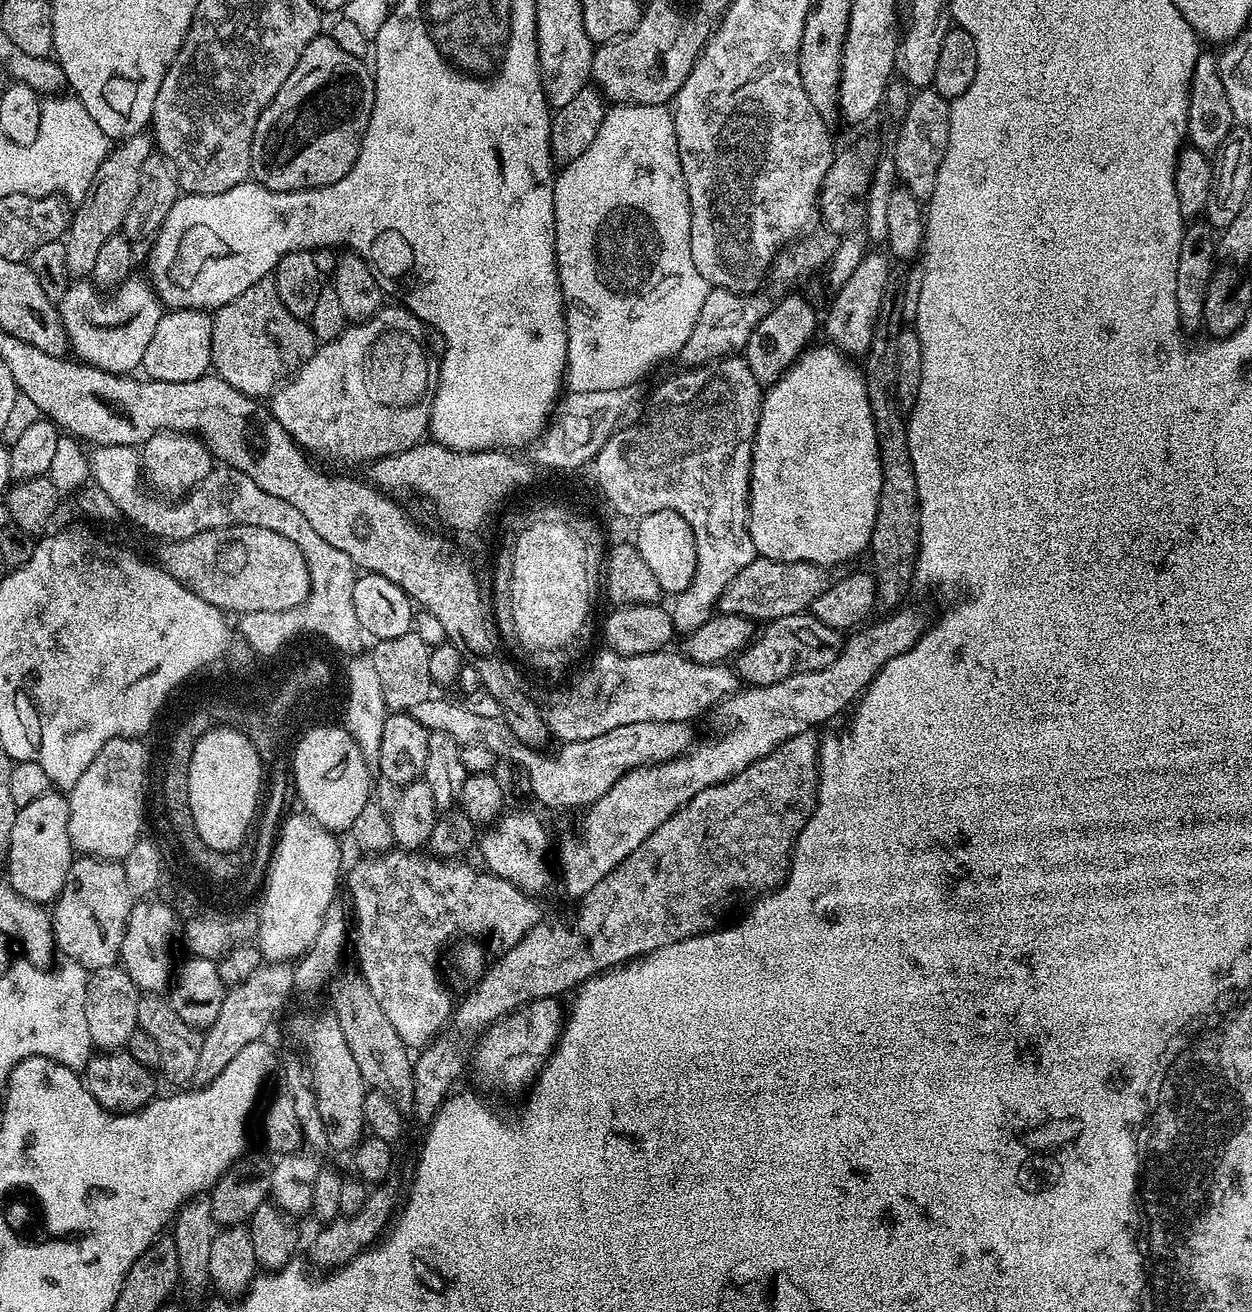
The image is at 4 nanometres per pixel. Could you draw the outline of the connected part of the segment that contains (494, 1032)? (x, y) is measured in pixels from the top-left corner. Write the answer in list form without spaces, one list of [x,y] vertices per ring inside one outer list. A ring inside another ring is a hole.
[[[556,998],[533,1000],[517,1008],[509,1016],[496,1020],[479,1033],[476,1049],[470,1052],[470,1068],[476,1071],[476,1080],[484,1088],[501,1088],[504,1092],[527,1089],[535,1081],[537,1074],[551,1056],[560,1040],[562,1012]]]

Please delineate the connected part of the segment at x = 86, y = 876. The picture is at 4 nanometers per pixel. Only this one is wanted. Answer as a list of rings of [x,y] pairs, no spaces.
[[[77,855],[59,896],[50,908],[52,933],[59,955],[71,963],[81,964],[89,973],[113,967],[120,959],[122,938],[126,934],[126,922],[133,903],[123,863]]]

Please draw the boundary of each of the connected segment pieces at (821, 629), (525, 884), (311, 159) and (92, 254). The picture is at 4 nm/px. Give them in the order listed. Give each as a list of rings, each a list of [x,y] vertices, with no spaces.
[[[808,610],[767,621],[761,628],[764,629],[761,632],[759,629],[753,635],[751,642],[734,660],[734,671],[737,677],[745,685],[753,688],[770,686],[794,674],[822,670],[822,666],[830,666],[830,662],[838,658],[845,642],[841,629],[826,626],[826,622],[822,622]]]
[[[508,812],[495,821],[494,827],[479,837],[478,851],[488,862],[487,871],[504,880],[509,880],[515,888],[521,888],[529,894],[540,891],[554,880],[554,868],[548,865],[548,832],[544,824],[532,812]]]
[[[328,34],[316,36],[310,46],[302,50],[298,66],[290,70],[290,78],[282,82],[282,90],[274,94],[274,98],[258,118],[252,143],[250,173],[255,183],[275,192],[289,192],[330,186],[338,182],[338,178],[346,178],[346,174],[350,174],[350,166],[354,166],[358,158],[360,143],[366,134],[370,114],[374,110],[376,82],[369,65],[367,68],[364,63],[361,57],[346,54],[346,50],[342,50],[342,46],[338,46],[338,42],[334,42]]]
[[[136,133],[122,142],[109,151],[94,176],[90,190],[77,203],[69,219],[68,231],[63,241],[66,246],[66,266],[71,277],[86,278],[91,275],[99,248],[108,237],[117,235],[123,227],[126,211],[137,196],[142,163],[153,155],[154,141],[149,133]]]

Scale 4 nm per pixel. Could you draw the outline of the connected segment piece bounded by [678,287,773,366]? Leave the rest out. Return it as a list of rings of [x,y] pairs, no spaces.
[[[709,287],[706,303],[698,314],[698,322],[694,322],[694,330],[690,330],[690,338],[686,338],[686,346],[682,346],[678,353],[679,363],[684,366],[710,364],[713,360],[743,353],[746,342],[750,342],[750,334],[754,334],[754,326],[762,322],[764,315],[773,306],[771,299],[760,295]]]

